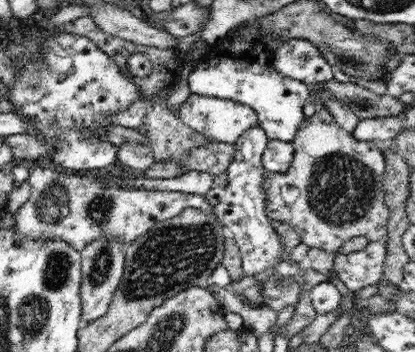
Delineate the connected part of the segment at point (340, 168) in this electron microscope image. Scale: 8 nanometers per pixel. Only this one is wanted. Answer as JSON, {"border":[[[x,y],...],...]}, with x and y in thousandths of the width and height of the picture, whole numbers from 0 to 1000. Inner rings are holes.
{"border":[[[769,304],[749,332],[728,347],[704,409],[711,429],[704,474],[689,491],[648,489],[639,503],[634,534],[643,554],[641,611],[655,631],[689,631],[708,645],[725,688],[737,699],[805,722],[802,767],[839,824],[872,824],[882,813],[906,807],[923,790],[935,699],[930,636],[940,619],[923,540],[930,491],[928,409],[858,398],[810,349],[783,304]],[[853,670],[882,670],[882,702],[851,719],[817,722],[829,690]]]}

